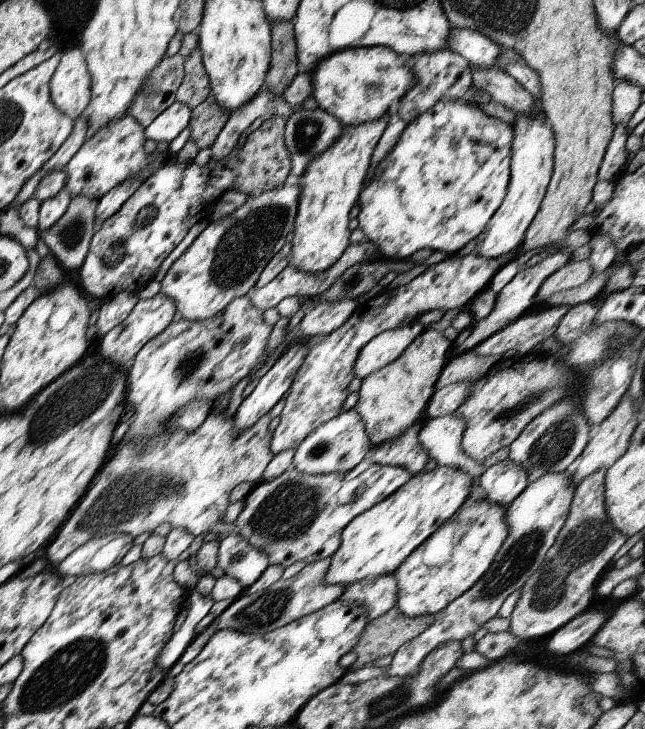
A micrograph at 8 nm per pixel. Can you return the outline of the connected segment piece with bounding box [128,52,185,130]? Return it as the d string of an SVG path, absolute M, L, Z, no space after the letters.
M178 52L174 56L165 56L154 67L149 80L142 84L144 89L136 94L128 110L145 130L154 119L176 102L175 94L185 75L185 58Z

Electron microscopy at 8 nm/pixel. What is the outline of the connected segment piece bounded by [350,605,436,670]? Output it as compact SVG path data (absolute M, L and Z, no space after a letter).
M394 605L386 614L378 618L368 621L364 627L359 641L354 646L353 650L357 654L356 661L350 666L350 669L364 668L374 662L377 658L383 656L393 656L393 654L407 642L414 640L419 634L422 634L427 628L432 626L435 621L436 614L422 615L416 618L407 617L399 608Z

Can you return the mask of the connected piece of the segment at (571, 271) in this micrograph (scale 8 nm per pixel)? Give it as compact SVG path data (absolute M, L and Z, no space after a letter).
M588 259L579 262L569 262L544 280L538 292L534 295L534 305L540 306L546 298L555 292L562 292L566 289L580 286L583 282L590 280L591 274L592 265Z

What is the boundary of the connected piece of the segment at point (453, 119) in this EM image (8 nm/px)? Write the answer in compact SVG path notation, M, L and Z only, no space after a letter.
M466 99L439 100L432 108L426 112L420 113L414 120L411 120L402 134L398 137L398 142L394 144L392 150L386 154L382 164L373 177L366 181L358 195L358 204L360 207L357 216L358 227L365 234L365 239L376 243L381 258L393 260L409 259L416 250L430 248L433 251L447 252L448 255L454 255L462 252L462 249L470 240L476 238L486 228L492 215L498 210L507 193L507 186L511 175L511 146L513 141L513 127L497 117L489 116L482 111L480 105Z

